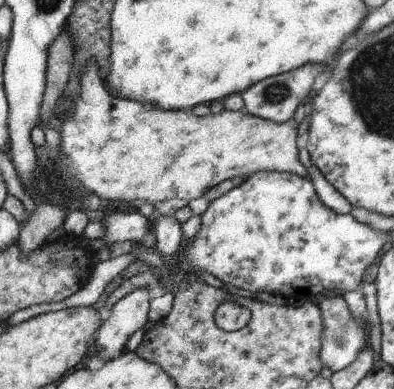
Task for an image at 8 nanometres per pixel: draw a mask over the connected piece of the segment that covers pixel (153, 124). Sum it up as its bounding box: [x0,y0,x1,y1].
[57,63,308,205]

